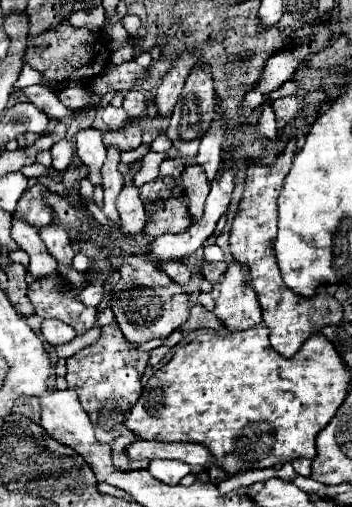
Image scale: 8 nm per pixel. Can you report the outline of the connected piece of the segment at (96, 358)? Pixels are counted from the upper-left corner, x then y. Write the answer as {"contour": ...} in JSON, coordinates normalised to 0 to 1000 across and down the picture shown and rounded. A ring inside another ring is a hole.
{"contour":[[[264,679],[236,690],[224,690],[213,702],[190,706],[190,761],[213,765],[230,789],[236,809],[253,817],[264,844],[270,844],[270,864],[281,872],[304,872],[321,888],[321,915],[338,927],[384,927],[384,923],[418,923],[423,907],[378,911],[361,899],[361,880],[384,872],[384,856],[355,840],[355,817],[372,809],[372,801],[389,793],[406,757],[401,742],[418,726],[418,694],[372,694],[384,686],[361,690],[321,690],[327,682],[298,682]]]}

